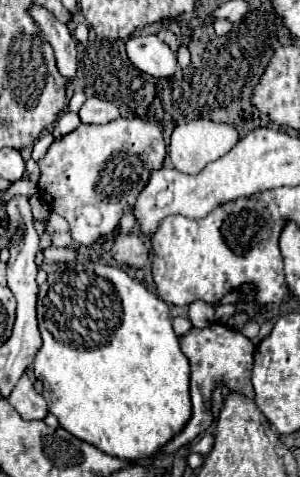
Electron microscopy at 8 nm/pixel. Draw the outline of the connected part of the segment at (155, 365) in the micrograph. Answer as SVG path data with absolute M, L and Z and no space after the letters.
M87 263L87 267L85 265L77 265L77 267L73 265L73 267L67 267L65 271L63 269L51 271L47 275L47 281L43 285L39 285L37 315L39 315L39 331L41 331L43 345L39 347L39 351L37 351L37 355L31 363L31 369L33 369L35 377L43 383L43 397L49 405L49 411L57 417L59 425L65 431L69 431L71 435L75 435L81 441L95 445L97 449L105 451L107 455L113 455L113 457L119 457L119 459L139 461L139 459L145 459L149 455L155 455L189 421L189 417L191 417L189 363L187 363L187 357L183 355L183 351L179 347L177 335L173 333L173 321L171 321L169 305L165 301L161 301L153 291L145 289L145 285L141 285L139 281L133 281L121 267L111 267L111 265L103 265L103 263Z

